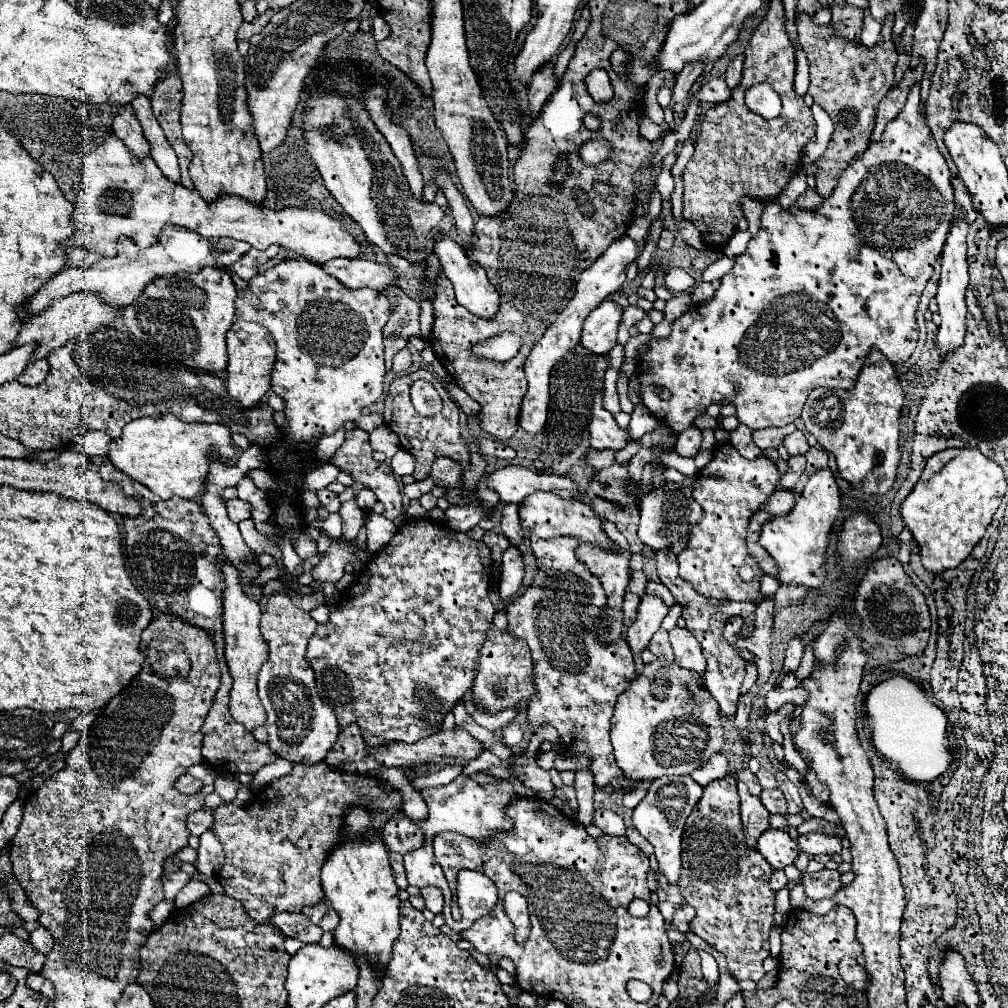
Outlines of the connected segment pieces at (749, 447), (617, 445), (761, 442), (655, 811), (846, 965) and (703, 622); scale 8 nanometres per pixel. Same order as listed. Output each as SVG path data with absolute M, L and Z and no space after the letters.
M742 423L734 429L734 431L730 431L730 441L732 441L732 445L738 449L738 453L742 455L742 457L746 457L746 459L754 459L754 457L758 457L762 451L752 443L752 429L748 429L748 427L744 427Z
M598 391L594 395L594 407L592 407L592 423L590 423L590 445L594 449L624 449L630 435L622 431L614 417L604 409L604 395Z
M784 425L784 427L766 427L766 429L758 429L754 431L754 443L760 449L776 449L786 435L790 435L792 431L796 431L796 425Z
M688 775L686 777L660 777L654 779L648 795L640 801L640 805L634 809L634 827L654 845L654 855L658 859L662 875L668 879L670 885L678 885L680 873L682 873L682 861L680 861L680 851L682 851L682 831L684 823L694 809L694 805L702 797L702 787L694 783Z
M844 957L840 961L840 977L850 985L854 987L856 991L864 991L866 989L866 983L868 983L868 973L862 965L856 963L856 959L852 957Z
M668 549L664 551L656 551L656 569L658 569L658 577L660 581L670 589L670 593L674 595L674 599L684 607L684 613L682 617L686 619L686 627L688 631L698 639L700 647L702 647L702 653L708 661L708 669L704 673L704 683L706 683L706 689L712 693L712 697L718 701L720 705L720 713L726 717L726 719L732 719L734 713L736 713L736 705L738 705L738 697L740 697L740 685L744 681L744 667L746 663L732 651L732 647L728 645L728 641L724 641L722 637L722 629L724 629L724 623L730 615L740 615L744 617L744 627L742 631L746 635L752 635L752 627L754 627L754 603L736 603L736 601L716 601L716 599L710 599L710 597L704 597L704 595L698 595L694 591L694 587L690 583L686 583L684 579L680 579L678 575L678 561L676 561L676 555Z

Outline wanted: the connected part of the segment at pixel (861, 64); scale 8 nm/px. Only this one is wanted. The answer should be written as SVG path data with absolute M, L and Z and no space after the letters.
M800 15L796 19L798 25L798 39L802 49L808 55L810 65L810 89L808 93L820 103L822 109L828 111L836 129L832 133L832 141L826 153L816 161L818 175L816 175L816 191L822 199L834 191L840 175L844 169L868 147L868 139L874 127L878 103L894 85L894 67L896 67L896 45L890 37L894 15L888 15L878 43L874 49L866 49L864 45L850 43L842 37L836 37L830 25L816 25L810 21L810 15Z

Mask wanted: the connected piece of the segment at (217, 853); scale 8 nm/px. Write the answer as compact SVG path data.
M208 829L204 835L200 835L200 847L198 847L198 861L194 863L198 871L206 877L212 877L220 871L224 863L224 851L218 835Z

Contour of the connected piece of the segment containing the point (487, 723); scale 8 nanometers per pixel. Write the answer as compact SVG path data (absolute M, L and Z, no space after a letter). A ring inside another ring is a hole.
M469 689L464 695L464 703L466 703L466 709L468 713L474 717L474 720L482 727L490 729L490 731L500 730L508 725L515 717L518 712L517 707L508 707L496 715L478 711L471 701L472 690Z

